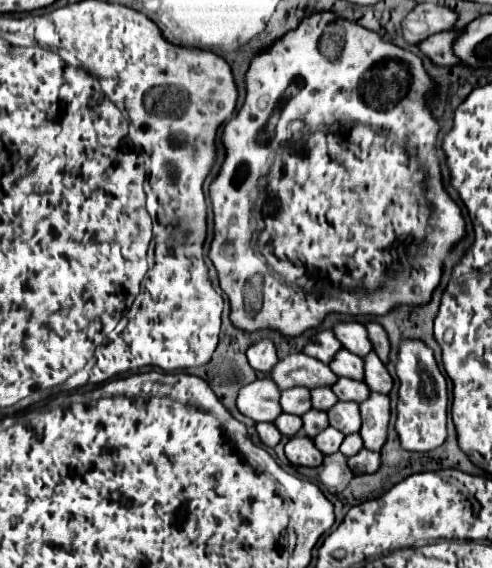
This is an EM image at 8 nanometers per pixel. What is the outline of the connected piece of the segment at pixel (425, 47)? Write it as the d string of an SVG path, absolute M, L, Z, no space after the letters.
M440 32L440 34L432 34L426 40L422 40L418 44L420 52L426 54L432 64L436 66L454 66L456 64L456 56L452 54L452 42L456 38L458 32Z

